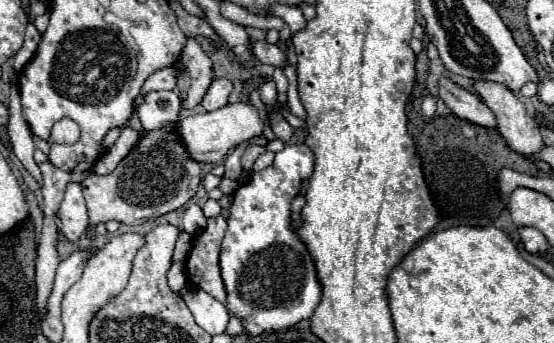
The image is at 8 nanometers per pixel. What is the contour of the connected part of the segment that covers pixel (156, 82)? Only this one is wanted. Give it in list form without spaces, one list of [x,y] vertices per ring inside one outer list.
[[[173,66],[161,68],[161,70],[157,70],[155,74],[151,74],[147,78],[147,82],[145,82],[143,90],[141,90],[141,96],[137,100],[143,100],[145,92],[151,92],[151,90],[173,90],[175,84],[177,84],[177,72],[175,72],[175,68]]]

